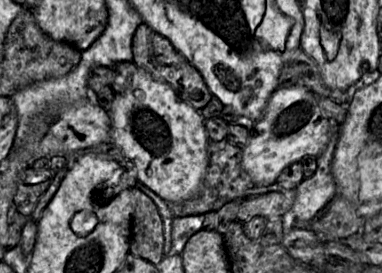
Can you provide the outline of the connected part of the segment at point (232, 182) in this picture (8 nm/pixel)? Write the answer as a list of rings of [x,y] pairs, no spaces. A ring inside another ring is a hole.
[[[228,139],[219,142],[209,140],[208,166],[198,192],[190,199],[169,204],[174,217],[200,215],[211,211],[218,211],[226,203],[241,197],[254,186],[249,174],[243,167],[243,148],[235,146]]]

